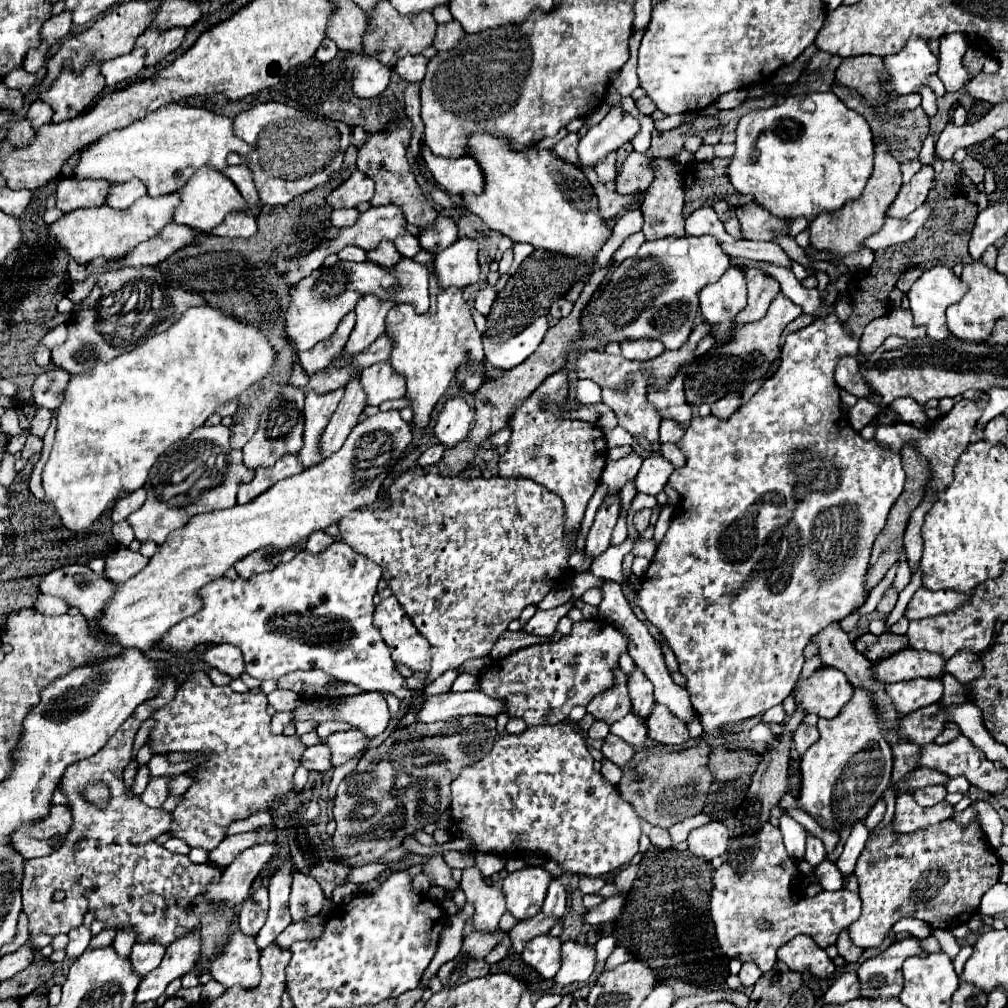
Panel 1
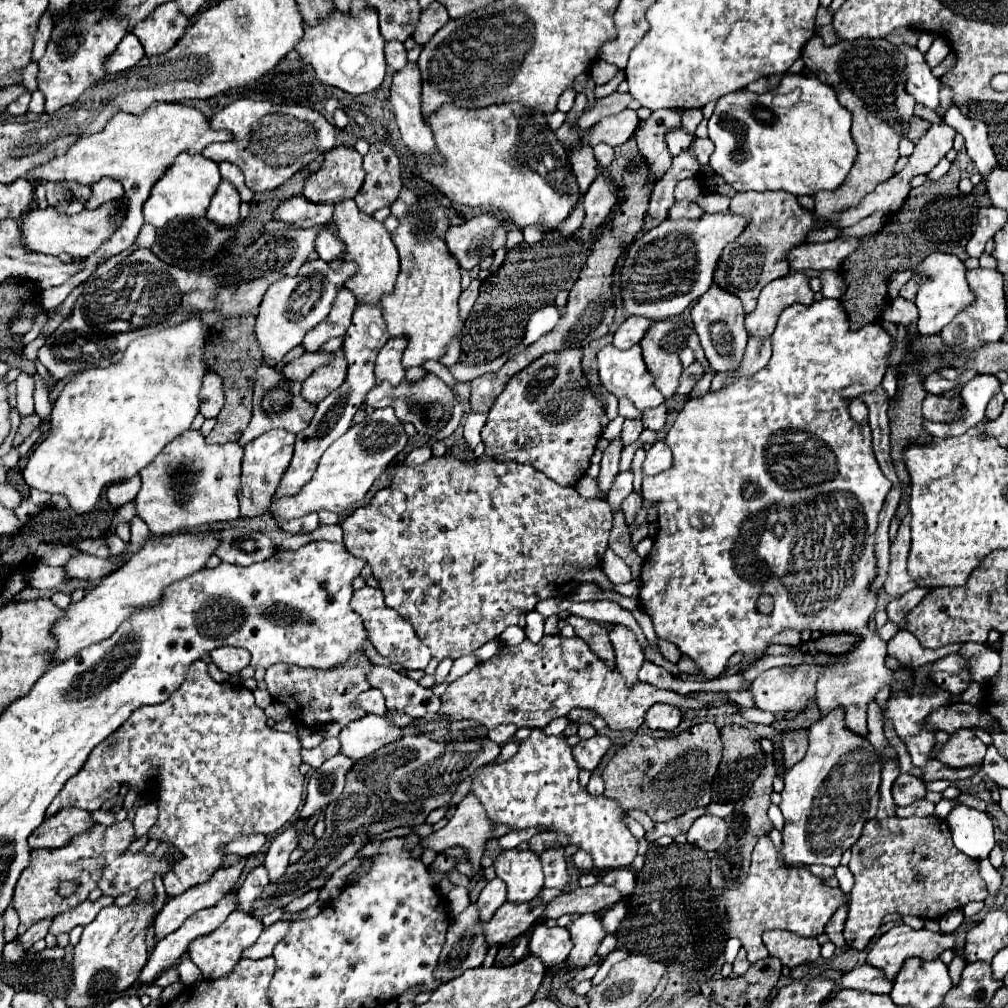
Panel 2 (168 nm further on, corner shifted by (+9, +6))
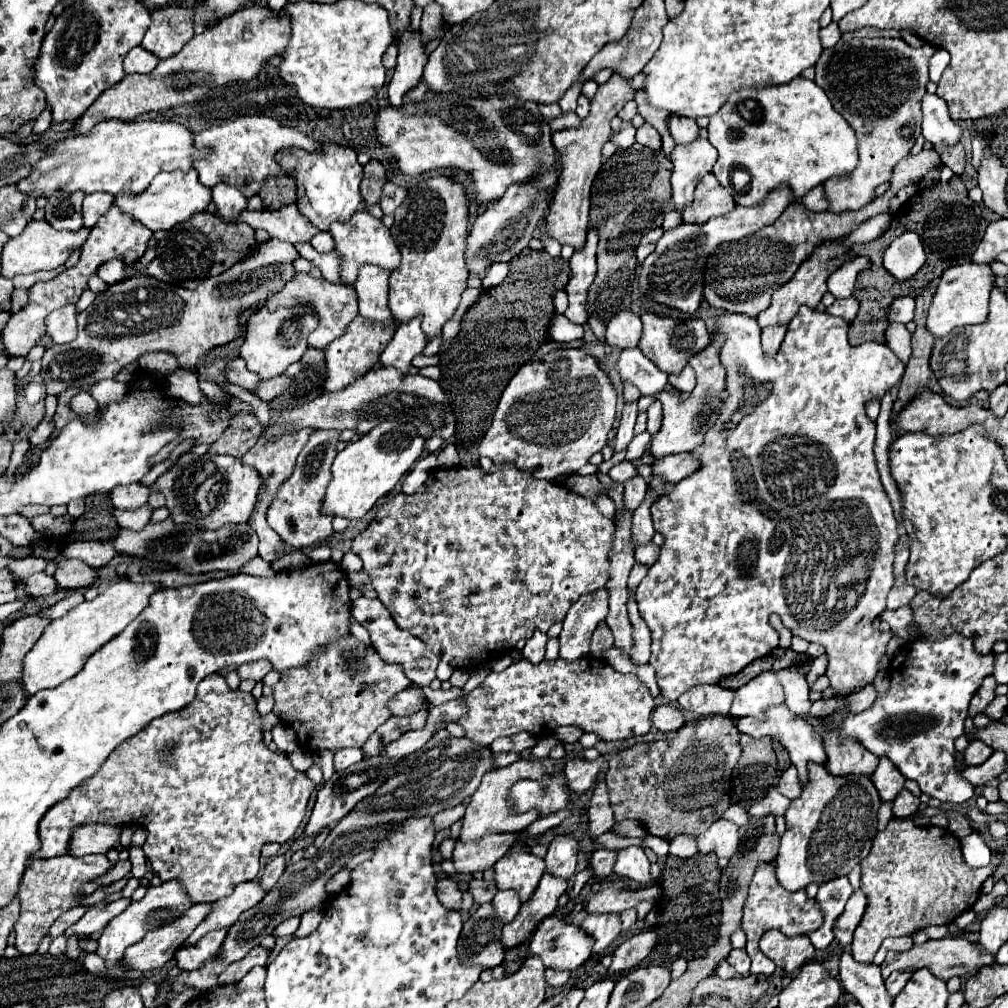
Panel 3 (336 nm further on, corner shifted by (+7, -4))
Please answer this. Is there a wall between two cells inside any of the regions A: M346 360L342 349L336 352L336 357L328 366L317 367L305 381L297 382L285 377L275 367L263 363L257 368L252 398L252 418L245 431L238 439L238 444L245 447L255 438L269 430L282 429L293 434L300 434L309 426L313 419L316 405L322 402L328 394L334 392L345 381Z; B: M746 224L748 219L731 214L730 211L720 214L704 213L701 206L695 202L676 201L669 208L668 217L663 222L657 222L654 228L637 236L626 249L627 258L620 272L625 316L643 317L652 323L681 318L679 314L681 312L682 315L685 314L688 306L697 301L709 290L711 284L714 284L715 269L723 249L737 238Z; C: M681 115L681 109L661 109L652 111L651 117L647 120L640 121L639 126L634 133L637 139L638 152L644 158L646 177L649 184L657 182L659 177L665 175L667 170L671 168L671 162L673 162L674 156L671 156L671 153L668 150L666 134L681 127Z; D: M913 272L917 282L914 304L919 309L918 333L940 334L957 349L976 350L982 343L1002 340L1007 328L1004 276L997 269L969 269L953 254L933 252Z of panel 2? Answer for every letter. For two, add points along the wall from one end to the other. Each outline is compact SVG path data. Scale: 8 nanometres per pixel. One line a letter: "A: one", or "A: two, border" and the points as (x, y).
A: two, border (302, 383), (300, 394), (310, 404), (315, 405)
B: two, border (703, 212), (699, 217), (695, 218), (672, 219), (668, 217)
C: one
D: two, border (966, 269), (965, 278), (968, 288), (973, 294), (973, 300), (963, 307), (940, 332)

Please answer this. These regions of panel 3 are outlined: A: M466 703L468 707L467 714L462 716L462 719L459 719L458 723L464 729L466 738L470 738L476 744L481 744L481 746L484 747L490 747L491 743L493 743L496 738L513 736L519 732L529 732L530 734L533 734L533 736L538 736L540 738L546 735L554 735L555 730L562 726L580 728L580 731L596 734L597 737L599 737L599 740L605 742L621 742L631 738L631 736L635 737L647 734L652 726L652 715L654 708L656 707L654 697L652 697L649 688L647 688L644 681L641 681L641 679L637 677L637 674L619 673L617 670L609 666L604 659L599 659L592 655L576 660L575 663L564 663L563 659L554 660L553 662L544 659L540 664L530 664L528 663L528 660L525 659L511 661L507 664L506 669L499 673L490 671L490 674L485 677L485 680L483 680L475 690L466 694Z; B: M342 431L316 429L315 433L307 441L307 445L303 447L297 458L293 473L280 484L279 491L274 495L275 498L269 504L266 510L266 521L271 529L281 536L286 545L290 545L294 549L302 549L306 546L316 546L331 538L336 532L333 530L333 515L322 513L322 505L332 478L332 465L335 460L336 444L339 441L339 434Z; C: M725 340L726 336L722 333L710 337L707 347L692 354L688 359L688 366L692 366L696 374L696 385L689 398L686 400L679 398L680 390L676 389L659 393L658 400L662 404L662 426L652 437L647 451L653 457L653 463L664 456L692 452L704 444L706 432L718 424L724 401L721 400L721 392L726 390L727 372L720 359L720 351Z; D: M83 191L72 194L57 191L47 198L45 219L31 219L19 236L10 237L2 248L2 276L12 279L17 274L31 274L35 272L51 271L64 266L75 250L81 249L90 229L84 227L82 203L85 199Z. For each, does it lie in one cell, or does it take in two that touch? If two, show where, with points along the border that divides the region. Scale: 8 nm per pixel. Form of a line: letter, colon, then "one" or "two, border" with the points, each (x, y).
A: one
B: one
C: one
D: two, border (44, 220), (57, 229), (76, 231), (84, 227)

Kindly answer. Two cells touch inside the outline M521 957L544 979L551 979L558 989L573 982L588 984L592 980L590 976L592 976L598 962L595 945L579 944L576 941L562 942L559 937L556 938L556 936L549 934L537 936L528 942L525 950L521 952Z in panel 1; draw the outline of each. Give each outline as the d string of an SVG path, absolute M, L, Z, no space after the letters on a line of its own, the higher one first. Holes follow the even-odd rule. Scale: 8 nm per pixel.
M549 934L537 936L526 945L521 957L544 979L553 979L561 967L562 941Z
M565 941L561 947L561 967L552 981L558 989L573 982L588 984L597 962L595 945Z

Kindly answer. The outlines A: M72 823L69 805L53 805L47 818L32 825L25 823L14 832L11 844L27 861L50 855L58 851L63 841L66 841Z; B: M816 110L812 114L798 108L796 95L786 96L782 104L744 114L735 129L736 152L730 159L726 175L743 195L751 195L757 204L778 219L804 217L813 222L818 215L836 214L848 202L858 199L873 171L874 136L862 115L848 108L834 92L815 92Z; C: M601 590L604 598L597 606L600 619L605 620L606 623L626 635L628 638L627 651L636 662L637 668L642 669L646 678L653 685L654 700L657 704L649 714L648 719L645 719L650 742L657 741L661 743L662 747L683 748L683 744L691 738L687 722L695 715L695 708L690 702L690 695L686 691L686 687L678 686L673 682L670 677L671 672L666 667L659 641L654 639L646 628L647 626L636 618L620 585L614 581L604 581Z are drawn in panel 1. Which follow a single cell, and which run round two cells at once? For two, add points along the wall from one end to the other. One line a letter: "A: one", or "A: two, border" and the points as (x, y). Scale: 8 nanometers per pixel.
A: one
B: one
C: two, border (657, 703), (666, 706), (686, 723)

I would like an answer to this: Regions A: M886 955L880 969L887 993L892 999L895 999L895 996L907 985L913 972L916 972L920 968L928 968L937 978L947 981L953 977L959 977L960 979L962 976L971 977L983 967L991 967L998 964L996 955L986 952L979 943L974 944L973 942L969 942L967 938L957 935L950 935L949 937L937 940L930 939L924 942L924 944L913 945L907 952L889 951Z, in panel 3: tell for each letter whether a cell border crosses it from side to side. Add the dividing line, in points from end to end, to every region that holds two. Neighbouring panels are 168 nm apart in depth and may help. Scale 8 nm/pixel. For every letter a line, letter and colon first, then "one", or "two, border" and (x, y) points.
A: two, border (915, 971), (912, 968), (895, 969), (884, 979)

